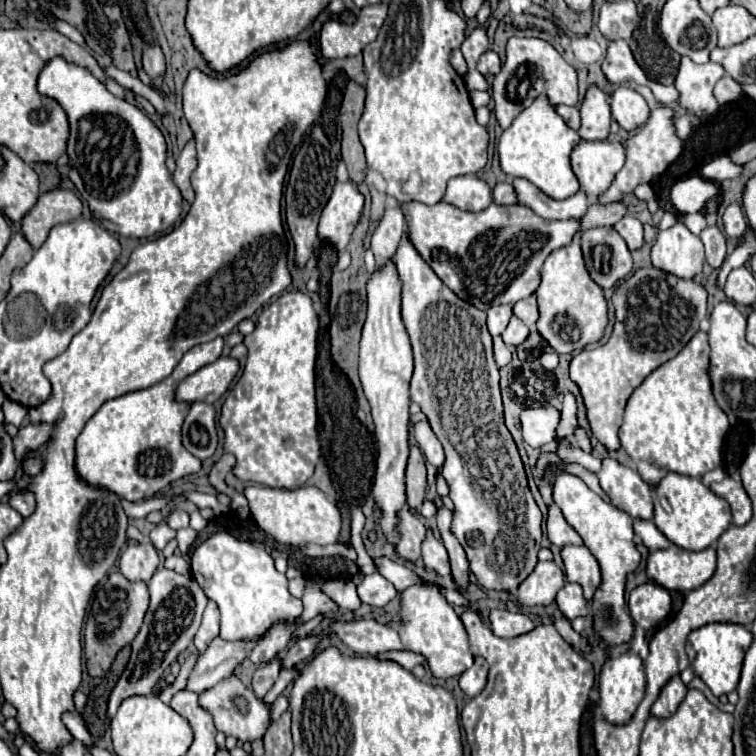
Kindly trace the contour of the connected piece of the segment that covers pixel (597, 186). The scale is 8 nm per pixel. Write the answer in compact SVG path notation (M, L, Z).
M581 139L571 153L573 173L579 179L581 189L587 193L589 199L597 199L601 193L609 189L615 173L623 167L623 163L625 163L625 149L617 141L583 141Z

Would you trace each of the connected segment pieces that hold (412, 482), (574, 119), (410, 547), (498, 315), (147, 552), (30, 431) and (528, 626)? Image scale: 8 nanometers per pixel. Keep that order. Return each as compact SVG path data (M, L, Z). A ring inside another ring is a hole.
M411 447L405 483L407 483L407 505L411 509L421 507L427 491L427 479L425 479L425 457L417 447Z
M557 105L555 111L565 119L565 123L571 127L571 129L579 129L581 125L581 113L577 107L569 107L569 105Z
M407 507L401 511L401 523L399 523L399 531L401 531L401 541L397 543L395 551L409 561L417 561L421 559L421 543L427 537L427 527L423 525L423 521L419 517L415 517Z
M507 303L507 305L495 305L487 311L487 327L489 327L491 335L501 335L503 333L509 319L513 317L511 309L513 309L513 305Z
M151 543L127 545L119 559L119 571L127 581L143 581L147 583L159 565L157 551Z
M29 423L27 427L21 427L17 437L13 437L17 459L21 459L21 455L27 449L41 449L49 437L51 437L51 429L47 429L47 425L31 425Z
M505 609L491 611L489 621L491 621L491 631L503 639L519 637L519 635L535 629L535 623L525 613L511 613Z

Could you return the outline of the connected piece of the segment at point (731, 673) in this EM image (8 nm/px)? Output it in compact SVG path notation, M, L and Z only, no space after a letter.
M707 623L699 629L693 629L687 637L687 655L693 665L693 671L705 681L713 695L721 697L731 693L739 683L739 673L743 665L745 651L751 647L753 633L739 623Z

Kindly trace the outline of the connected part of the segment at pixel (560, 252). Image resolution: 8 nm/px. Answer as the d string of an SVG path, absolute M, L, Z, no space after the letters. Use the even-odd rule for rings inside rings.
M575 235L571 245L553 251L545 259L541 269L541 285L535 291L539 303L537 331L557 353L579 351L585 345L601 341L609 323L607 299L603 295L603 289L595 285L585 269L579 239L581 237Z

